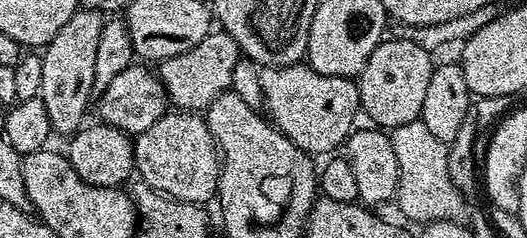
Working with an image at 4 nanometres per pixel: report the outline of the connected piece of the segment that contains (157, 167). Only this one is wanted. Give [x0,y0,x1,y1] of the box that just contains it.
[134,112,220,204]

